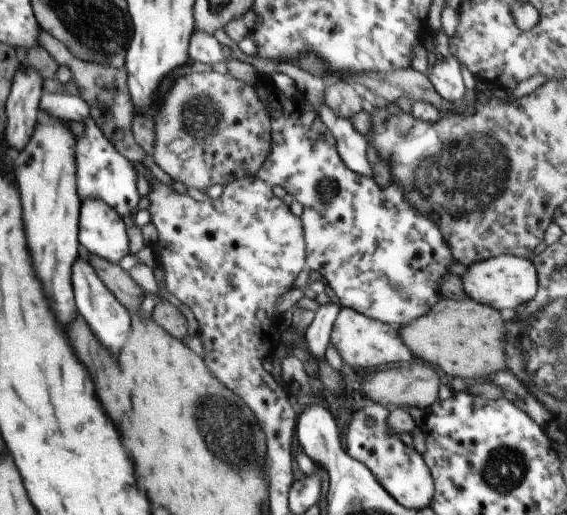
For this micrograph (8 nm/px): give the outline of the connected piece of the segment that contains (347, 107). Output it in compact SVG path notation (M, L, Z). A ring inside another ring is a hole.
M343 80L326 84L324 89L324 104L334 111L334 114L349 119L361 111L363 98Z

